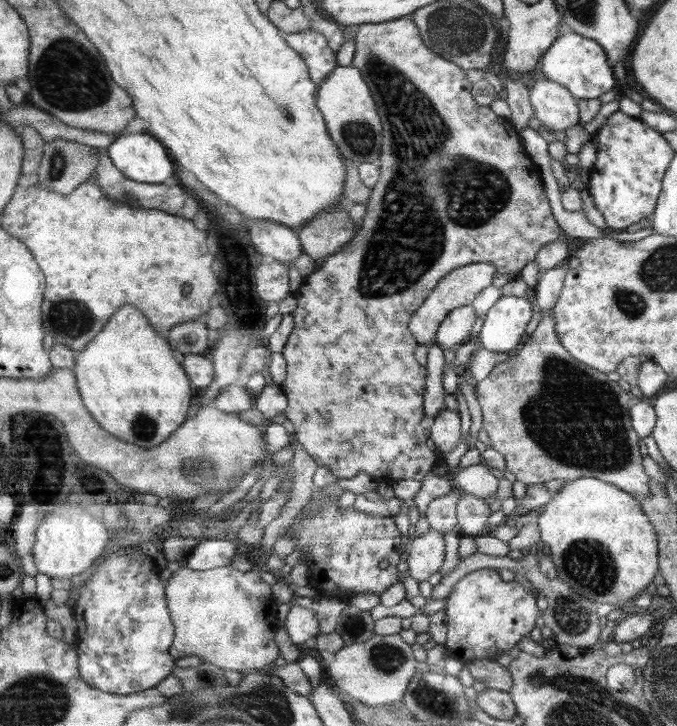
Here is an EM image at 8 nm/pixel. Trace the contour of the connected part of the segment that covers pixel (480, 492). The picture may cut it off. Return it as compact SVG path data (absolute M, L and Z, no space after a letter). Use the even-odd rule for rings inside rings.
M484 464L458 468L450 481L454 488L487 501L495 497L498 488L498 479Z

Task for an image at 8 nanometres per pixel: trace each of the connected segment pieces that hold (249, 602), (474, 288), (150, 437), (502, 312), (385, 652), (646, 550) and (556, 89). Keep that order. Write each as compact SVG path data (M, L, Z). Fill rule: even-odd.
M231 565L214 567L210 570L192 570L180 567L168 579L165 597L171 622L175 627L174 641L169 654L175 659L199 656L203 662L217 668L228 669L246 675L250 671L273 668L280 662L274 634L277 621L277 606L271 586L259 575L259 569L236 570Z
M476 262L452 270L446 277L442 277L438 284L430 291L424 299L422 306L416 310L409 322L410 332L419 344L427 346L435 344L435 336L440 323L446 315L456 308L468 306L484 288L493 284L495 276L494 266L488 263Z
M122 306L104 330L82 351L76 352L75 374L77 385L88 413L106 432L124 442L142 448L154 448L164 442L187 419L192 409L193 385L180 362L174 359L169 341L158 334L134 306Z
M502 296L483 317L484 322L478 334L481 346L494 352L512 352L522 340L525 331L529 331L536 320L536 311L525 297Z
M399 634L374 635L367 642L344 646L334 654L328 666L328 676L343 697L366 703L371 707L398 703L418 671L411 645Z
M577 478L568 481L560 491L552 494L550 502L540 511L538 528L541 545L550 546L550 556L558 578L574 592L581 593L597 605L631 607L645 589L652 589L654 576L659 572L658 541L650 519L642 512L640 502L617 486L598 478Z
M548 79L536 81L529 89L529 99L535 117L549 131L566 131L580 122L578 101L571 92Z

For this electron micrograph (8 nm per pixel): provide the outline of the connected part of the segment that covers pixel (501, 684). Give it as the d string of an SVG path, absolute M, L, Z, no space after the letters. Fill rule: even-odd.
M478 658L465 662L465 666L468 667L473 679L484 683L486 687L511 692L513 684L510 672L496 659Z

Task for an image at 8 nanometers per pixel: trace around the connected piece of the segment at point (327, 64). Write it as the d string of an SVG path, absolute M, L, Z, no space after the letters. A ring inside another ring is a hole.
M305 30L296 34L282 33L284 40L301 54L307 64L310 80L322 84L337 66L336 53L327 45L323 34L315 30Z

